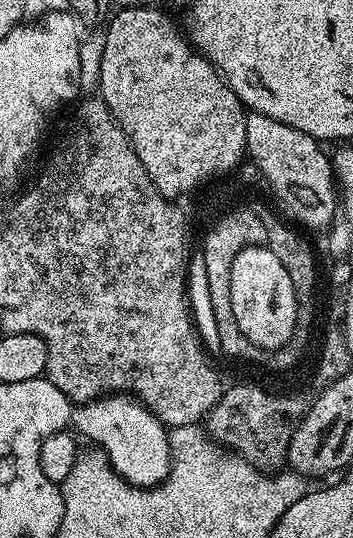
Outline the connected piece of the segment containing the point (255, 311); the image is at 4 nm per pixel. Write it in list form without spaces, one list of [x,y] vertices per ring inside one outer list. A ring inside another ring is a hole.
[[[266,245],[248,246],[236,255],[232,264],[231,299],[236,323],[255,350],[275,351],[292,339],[297,317],[296,295],[283,264]]]

